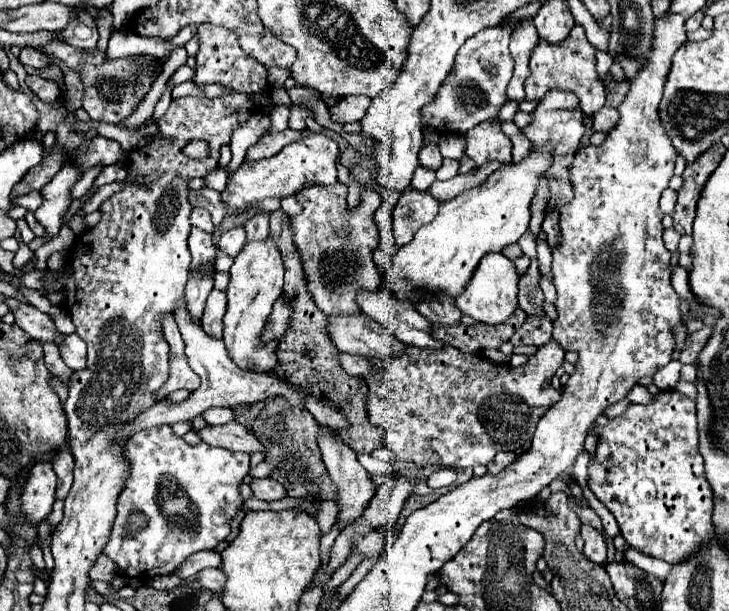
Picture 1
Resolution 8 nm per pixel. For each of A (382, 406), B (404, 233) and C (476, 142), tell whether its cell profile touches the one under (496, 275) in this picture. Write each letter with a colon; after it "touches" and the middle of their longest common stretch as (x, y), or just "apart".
A: apart
B: apart
C: apart

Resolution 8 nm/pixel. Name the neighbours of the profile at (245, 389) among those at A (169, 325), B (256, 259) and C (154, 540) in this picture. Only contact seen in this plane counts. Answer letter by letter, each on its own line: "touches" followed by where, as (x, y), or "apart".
A: touches (180, 334)
B: touches (237, 364)
C: touches (147, 428)

